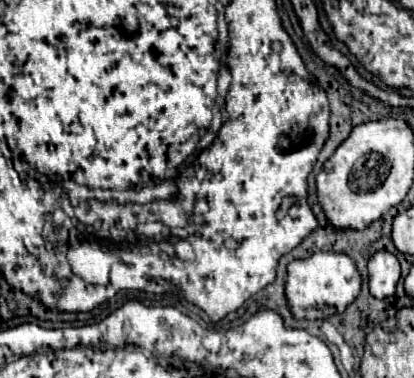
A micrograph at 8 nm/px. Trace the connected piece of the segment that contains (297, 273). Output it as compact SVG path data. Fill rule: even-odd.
M314 253L308 259L296 259L288 263L284 293L292 317L296 319L324 319L344 309L360 293L360 273L354 261L344 253Z

